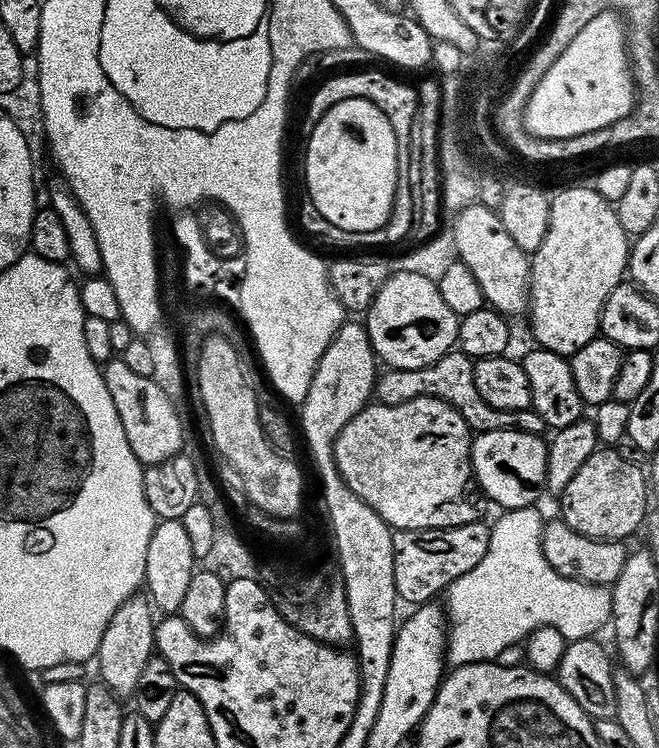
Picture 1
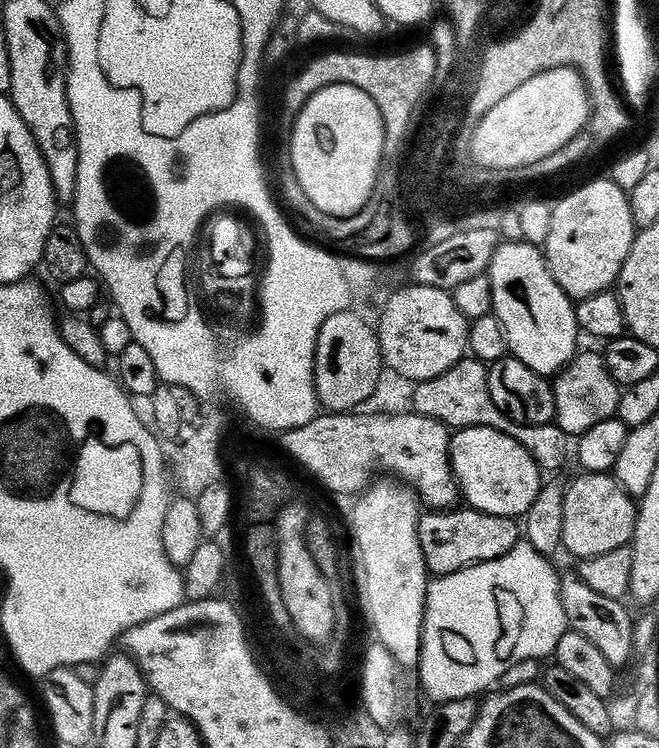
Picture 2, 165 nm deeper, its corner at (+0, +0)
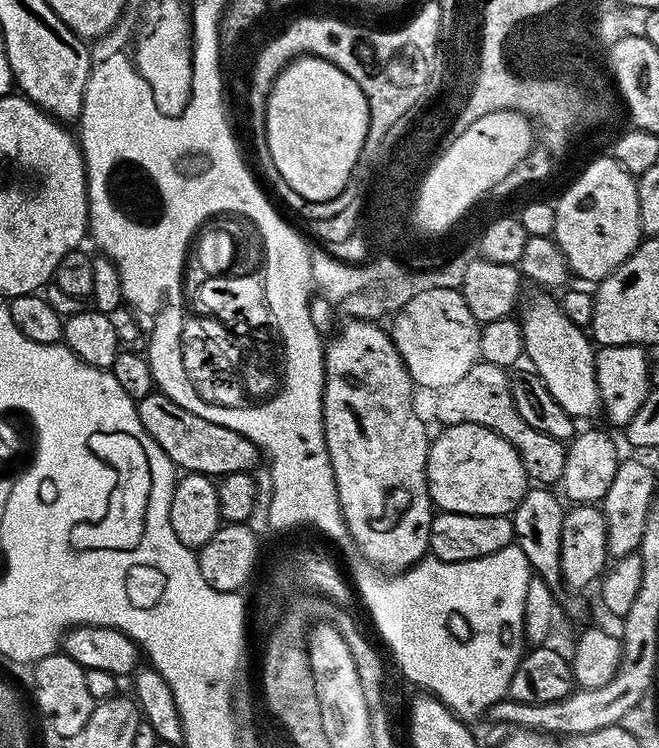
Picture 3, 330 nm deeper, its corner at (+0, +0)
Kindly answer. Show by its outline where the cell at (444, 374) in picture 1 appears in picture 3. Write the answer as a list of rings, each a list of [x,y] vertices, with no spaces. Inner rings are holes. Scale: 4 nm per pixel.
[[[480,360],[462,377],[459,382],[439,389],[436,400],[436,416],[441,425],[458,426],[473,424],[486,426],[486,430],[494,430],[514,450],[518,450],[518,458],[522,458],[522,466],[526,470],[529,481],[536,486],[556,486],[562,478],[562,470],[566,466],[566,444],[558,438],[550,438],[550,434],[542,434],[542,430],[534,430],[518,414],[518,406],[514,406],[514,398],[510,394],[510,376],[498,366],[490,366],[490,362]]]

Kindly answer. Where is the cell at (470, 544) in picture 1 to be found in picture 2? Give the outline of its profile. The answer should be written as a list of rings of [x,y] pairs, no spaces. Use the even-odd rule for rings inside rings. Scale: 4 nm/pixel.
[[[467,506],[428,510],[418,522],[418,546],[422,546],[422,558],[433,577],[457,572],[471,564],[497,560],[521,540],[521,525],[513,517],[486,514]]]

